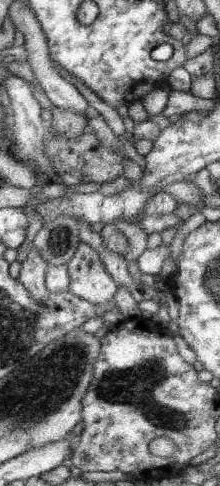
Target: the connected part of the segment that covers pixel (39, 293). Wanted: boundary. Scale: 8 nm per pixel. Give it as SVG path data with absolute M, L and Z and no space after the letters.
M35 247L28 251L21 265L22 269L17 280L25 285L28 293L38 305L44 305L49 297L49 291L45 286L45 274L49 265L44 262Z

